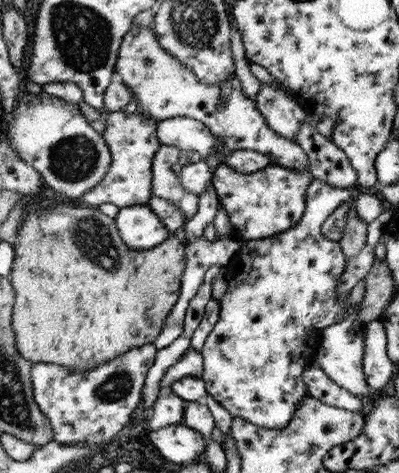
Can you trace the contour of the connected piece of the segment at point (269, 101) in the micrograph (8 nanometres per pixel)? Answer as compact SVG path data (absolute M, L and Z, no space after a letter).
M261 83L255 102L273 132L293 141L299 134L297 130L301 130L307 121L308 112L304 110L304 106L289 97L279 86Z

